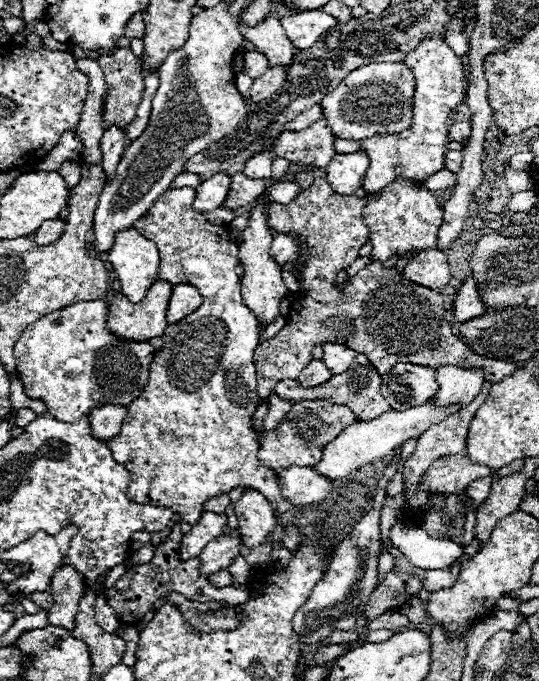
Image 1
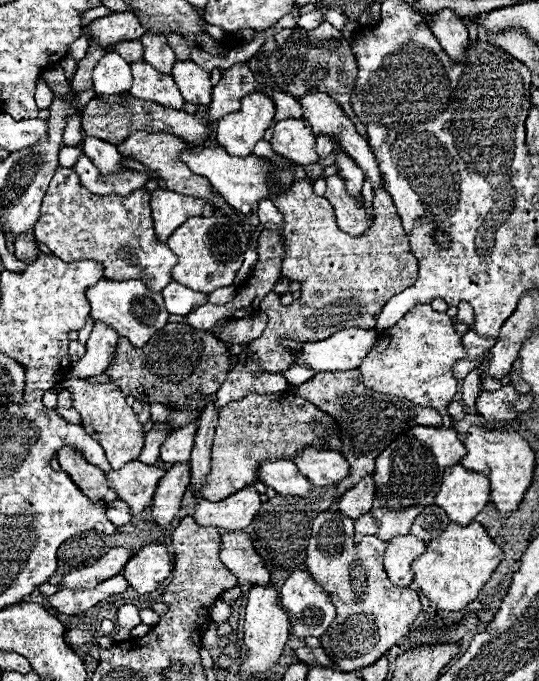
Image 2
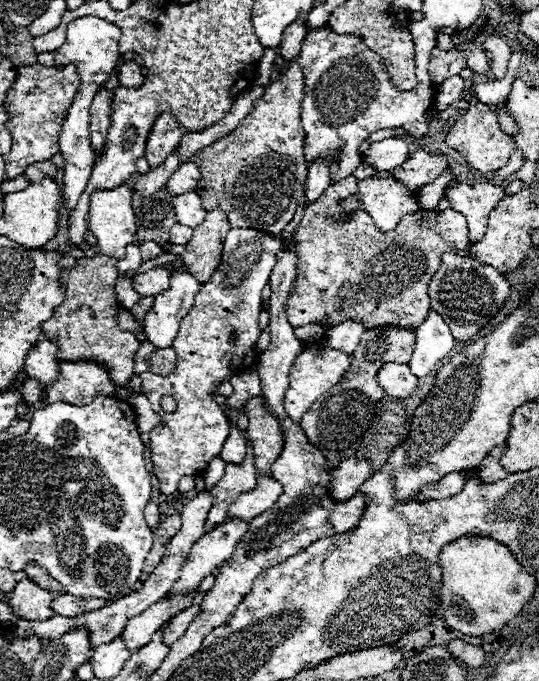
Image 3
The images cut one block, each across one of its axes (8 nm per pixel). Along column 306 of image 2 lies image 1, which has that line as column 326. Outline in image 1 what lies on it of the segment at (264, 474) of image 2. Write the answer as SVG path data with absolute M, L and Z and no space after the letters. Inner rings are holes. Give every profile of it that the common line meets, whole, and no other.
M290 466L278 474L282 496L292 504L310 504L322 500L330 488L332 480L318 476L308 466Z

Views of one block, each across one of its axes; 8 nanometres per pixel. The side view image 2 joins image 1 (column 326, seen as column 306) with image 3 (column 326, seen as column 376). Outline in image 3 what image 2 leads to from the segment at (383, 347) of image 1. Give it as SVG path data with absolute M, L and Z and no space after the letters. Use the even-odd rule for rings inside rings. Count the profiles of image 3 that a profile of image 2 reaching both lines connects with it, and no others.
M348 176L346 180L332 184L326 192L316 200L310 208L304 210L302 222L294 236L294 250L298 252L296 262L296 280L292 292L286 300L288 322L298 328L322 320L330 320L332 324L340 324L342 320L362 320L366 328L378 328L382 324L402 324L402 326L420 326L420 322L430 312L428 284L434 272L440 266L440 256L444 252L462 252L470 248L470 236L466 218L452 208L444 212L436 210L418 210L416 214L406 216L398 228L392 232L380 232L366 210L356 210L348 216L346 222L340 220L340 200L356 194L358 178Z

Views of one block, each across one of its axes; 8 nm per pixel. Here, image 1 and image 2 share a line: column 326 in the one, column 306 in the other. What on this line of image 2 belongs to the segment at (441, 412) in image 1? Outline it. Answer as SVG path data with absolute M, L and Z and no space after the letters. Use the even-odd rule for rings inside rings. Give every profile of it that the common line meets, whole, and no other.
M304 446L302 452L294 458L294 464L314 486L338 484L348 476L348 462L336 450L318 450L314 446Z

